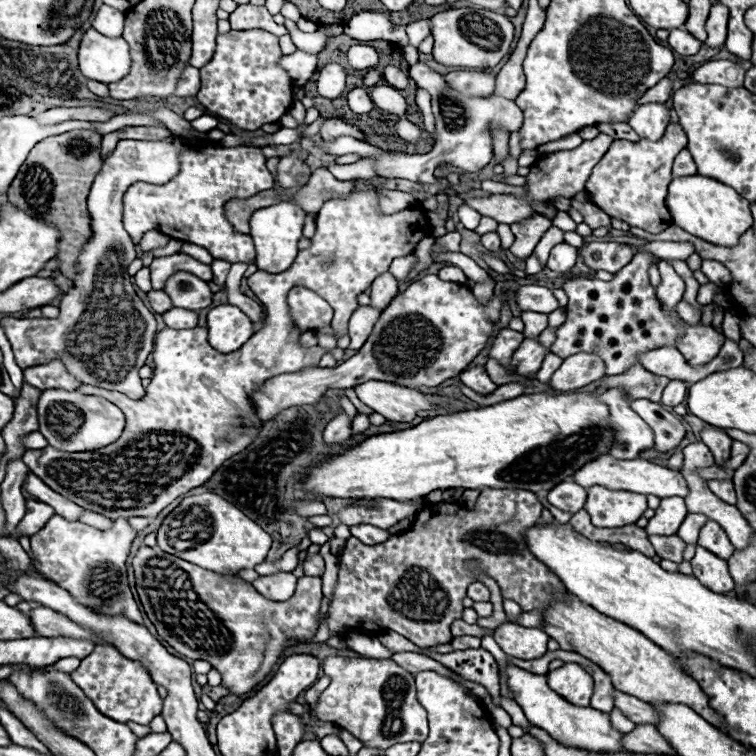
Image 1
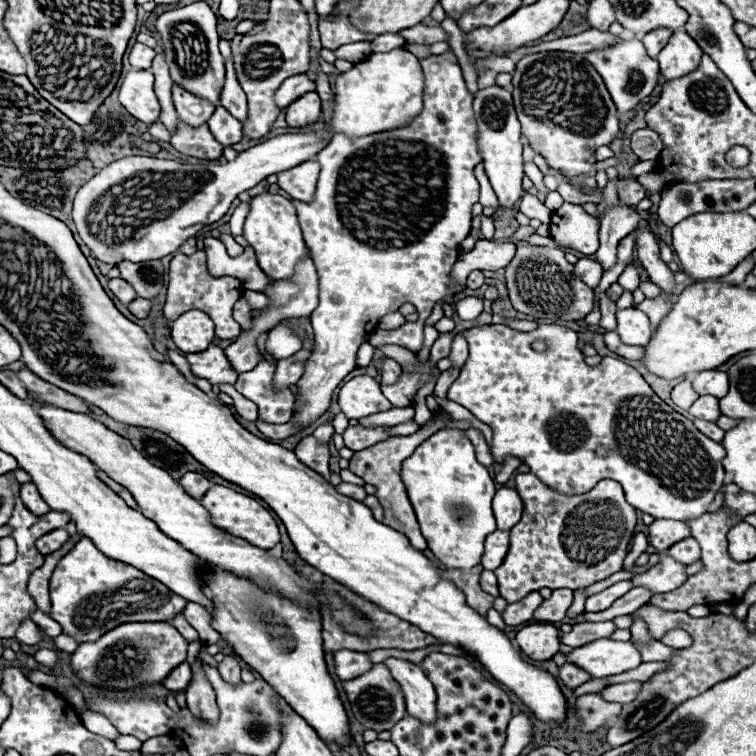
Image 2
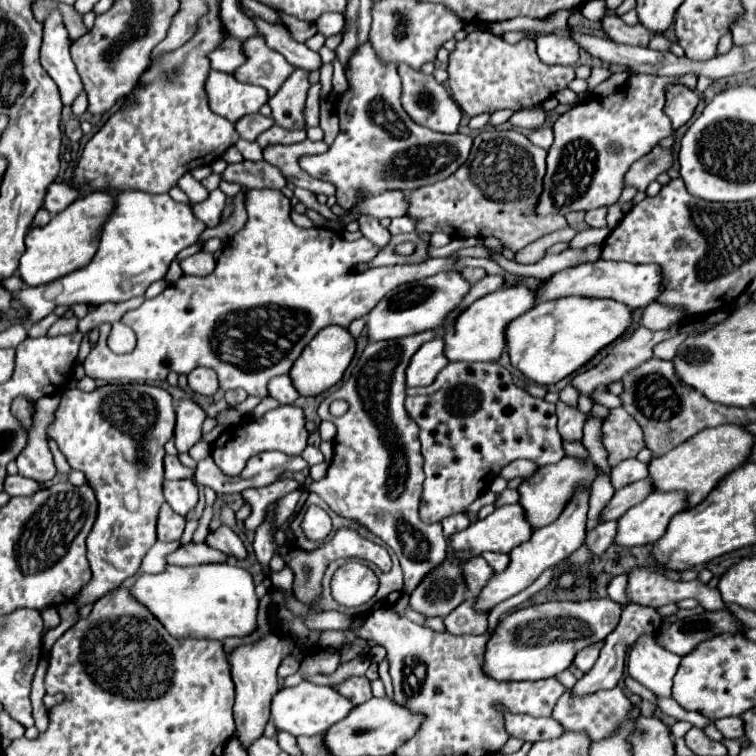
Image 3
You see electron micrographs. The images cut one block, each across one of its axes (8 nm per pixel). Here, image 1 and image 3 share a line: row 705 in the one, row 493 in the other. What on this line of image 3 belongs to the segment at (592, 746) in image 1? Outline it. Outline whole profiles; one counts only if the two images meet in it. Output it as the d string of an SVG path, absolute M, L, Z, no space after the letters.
M562 458L556 464L542 466L534 476L524 480L518 488L518 492L520 492L518 504L524 508L524 516L526 516L528 524L532 526L532 530L538 530L538 528L554 522L560 516L560 512L564 510L566 502L572 498L572 494L580 486L590 488L594 478L596 478L596 468L592 462L580 462L576 458Z

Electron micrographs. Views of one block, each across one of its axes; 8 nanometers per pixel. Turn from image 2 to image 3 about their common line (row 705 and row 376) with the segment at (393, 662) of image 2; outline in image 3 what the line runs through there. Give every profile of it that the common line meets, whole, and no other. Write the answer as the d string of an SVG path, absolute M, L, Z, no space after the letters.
M442 338L430 340L424 346L420 346L420 350L412 356L412 362L406 370L406 386L414 388L414 386L430 386L436 378L436 374L448 364L448 360L444 358L444 346L442 346Z

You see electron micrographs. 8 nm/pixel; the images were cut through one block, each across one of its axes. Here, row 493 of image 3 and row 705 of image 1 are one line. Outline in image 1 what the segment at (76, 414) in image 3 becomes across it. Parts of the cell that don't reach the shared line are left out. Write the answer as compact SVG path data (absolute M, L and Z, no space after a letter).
M110 644L96 646L70 676L76 686L80 686L80 690L94 702L94 706L116 722L136 722L148 726L150 720L162 712L162 698L148 670L140 662L122 656Z

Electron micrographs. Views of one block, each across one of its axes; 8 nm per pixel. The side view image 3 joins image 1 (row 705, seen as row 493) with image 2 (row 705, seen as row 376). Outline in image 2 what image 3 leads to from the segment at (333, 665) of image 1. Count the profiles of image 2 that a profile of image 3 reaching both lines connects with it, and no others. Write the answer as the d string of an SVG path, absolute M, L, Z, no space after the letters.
M374 664L362 676L342 682L342 686L354 718L368 730L376 732L390 730L396 722L400 722L400 718L406 716L406 706L404 706L404 696L400 694L400 686L396 686L396 680L390 676L390 670L384 664Z

